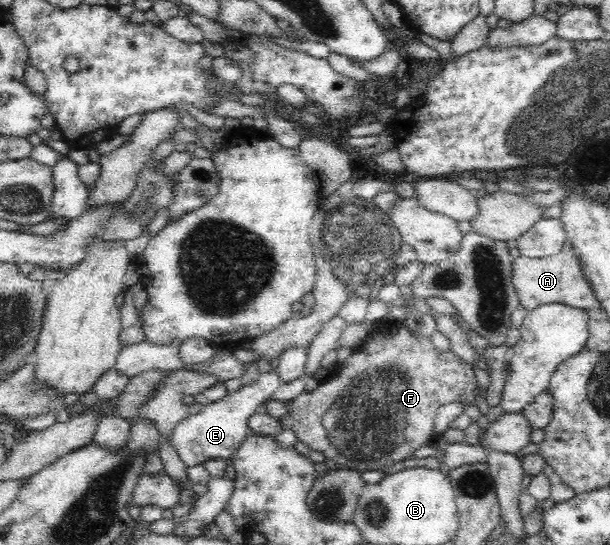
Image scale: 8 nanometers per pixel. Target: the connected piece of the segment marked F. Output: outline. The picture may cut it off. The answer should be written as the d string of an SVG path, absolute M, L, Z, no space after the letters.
M403 323L383 324L375 328L361 341L354 354L334 369L336 372L319 382L316 389L305 390L294 398L282 401L287 415L277 420L282 430L293 431L296 439L309 450L322 453L341 468L359 473L371 470L383 473L393 463L413 457L413 452L419 447L433 443L437 437L433 428L439 407L454 401L476 403L473 391L478 383L472 364L463 361L451 350L440 353L429 338L415 334Z

